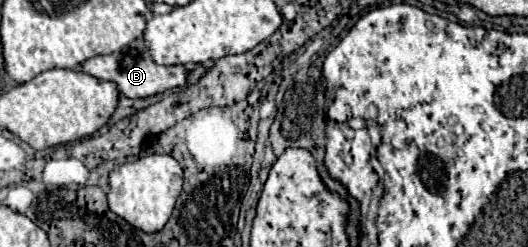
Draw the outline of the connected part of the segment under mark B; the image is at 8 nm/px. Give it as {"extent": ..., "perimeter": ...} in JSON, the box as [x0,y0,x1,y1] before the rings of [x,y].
{"extent":[82,40,186,98],"perimeter":[[[134,40],[128,46],[124,46],[124,50],[118,50],[114,54],[94,56],[94,58],[86,60],[82,64],[82,72],[90,74],[94,78],[106,80],[106,82],[114,82],[118,88],[118,94],[126,96],[126,98],[148,98],[158,92],[182,86],[186,82],[184,66],[158,66],[158,64],[154,64],[150,60],[142,40]]]}

